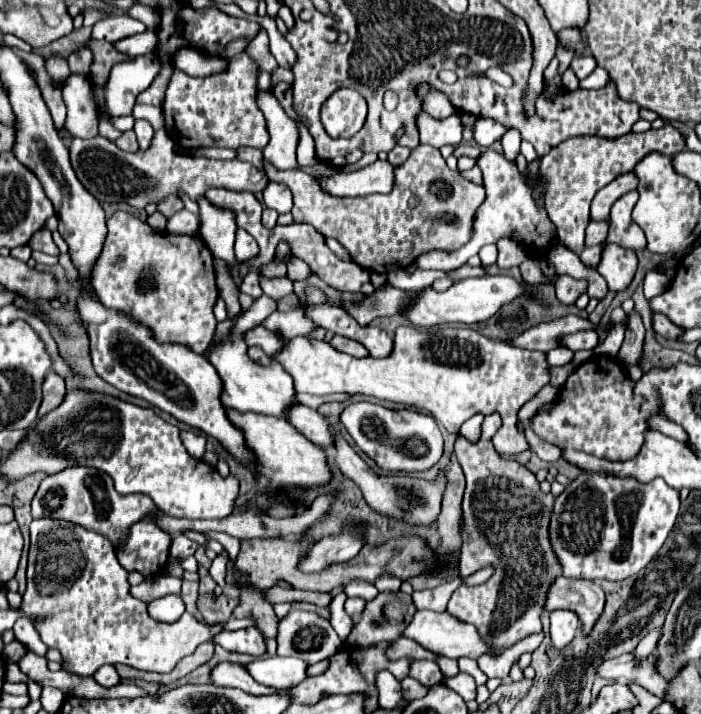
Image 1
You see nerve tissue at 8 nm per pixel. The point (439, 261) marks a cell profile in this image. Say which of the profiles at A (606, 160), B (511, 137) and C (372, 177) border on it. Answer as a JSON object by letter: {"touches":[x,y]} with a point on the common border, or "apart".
{"A":{"touches":[549,219]},"B":{"touches":[507,158]},"C":"apart"}

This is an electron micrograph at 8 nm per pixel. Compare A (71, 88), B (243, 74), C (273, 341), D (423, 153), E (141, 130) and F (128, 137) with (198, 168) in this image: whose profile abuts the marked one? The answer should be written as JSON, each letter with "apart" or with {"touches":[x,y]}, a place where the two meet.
{"A":{"touches":[85,138]},"B":{"touches":[170,136]},"C":"apart","D":{"touches":[267,175]},"E":{"touches":[149,142]},"F":{"touches":[125,150]}}

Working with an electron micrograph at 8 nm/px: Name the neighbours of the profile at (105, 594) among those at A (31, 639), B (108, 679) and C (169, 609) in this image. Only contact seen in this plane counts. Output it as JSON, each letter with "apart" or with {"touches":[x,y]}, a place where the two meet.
{"A":{"touches":[39,635]},"B":{"touches":[101,666]},"C":{"touches":[161,620]}}

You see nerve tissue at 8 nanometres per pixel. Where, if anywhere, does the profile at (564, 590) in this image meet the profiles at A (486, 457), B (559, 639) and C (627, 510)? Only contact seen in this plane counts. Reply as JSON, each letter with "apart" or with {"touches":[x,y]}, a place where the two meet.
{"A":{"touches":[548,593]},"B":{"touches":[569,609]},"C":{"touches":[580,578]}}

